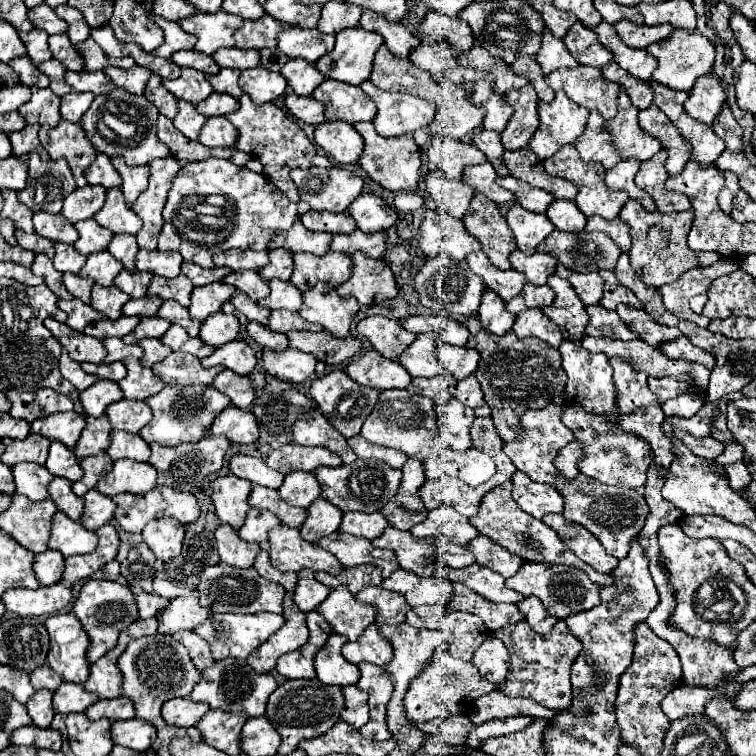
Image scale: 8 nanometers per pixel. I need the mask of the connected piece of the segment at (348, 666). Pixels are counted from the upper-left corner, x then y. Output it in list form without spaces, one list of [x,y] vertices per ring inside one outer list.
[[[334,632],[330,634],[328,642],[320,648],[320,652],[316,654],[316,674],[320,682],[348,686],[360,680],[358,666],[348,662],[340,652],[344,642],[348,642],[348,638]]]

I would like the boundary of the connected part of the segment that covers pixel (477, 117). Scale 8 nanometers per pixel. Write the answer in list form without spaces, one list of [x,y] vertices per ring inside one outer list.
[[[384,44],[378,48],[374,56],[374,68],[370,74],[370,82],[382,90],[392,90],[392,92],[408,92],[418,98],[424,98],[436,106],[436,120],[428,126],[430,136],[450,136],[450,138],[464,138],[468,132],[476,130],[482,126],[484,120],[484,108],[478,104],[470,102],[470,96],[466,92],[464,84],[454,84],[450,80],[432,80],[432,76],[426,70],[420,70],[410,62],[410,58],[398,58],[394,56]]]

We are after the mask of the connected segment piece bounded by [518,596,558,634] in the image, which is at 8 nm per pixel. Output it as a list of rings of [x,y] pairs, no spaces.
[[[528,596],[522,602],[518,602],[518,608],[524,612],[528,624],[538,632],[538,634],[548,634],[552,630],[552,626],[558,622],[556,616],[550,616],[542,602],[536,596]]]

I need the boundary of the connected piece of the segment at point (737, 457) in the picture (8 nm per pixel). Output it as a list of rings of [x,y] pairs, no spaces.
[[[726,442],[724,444],[724,452],[716,458],[716,462],[728,466],[728,464],[742,462],[742,456],[744,456],[744,448],[738,442]]]

